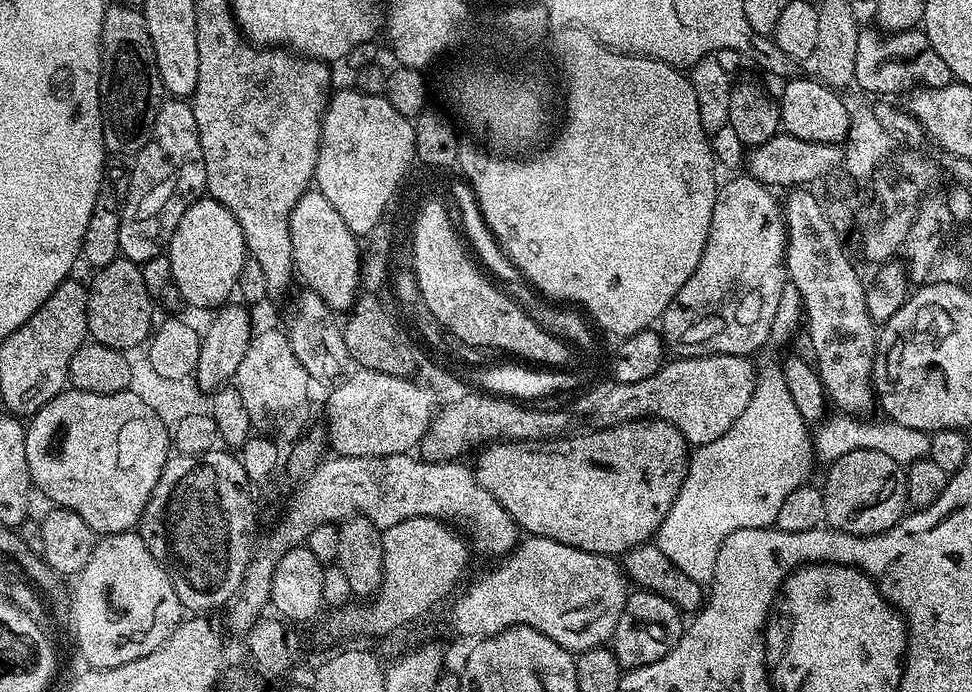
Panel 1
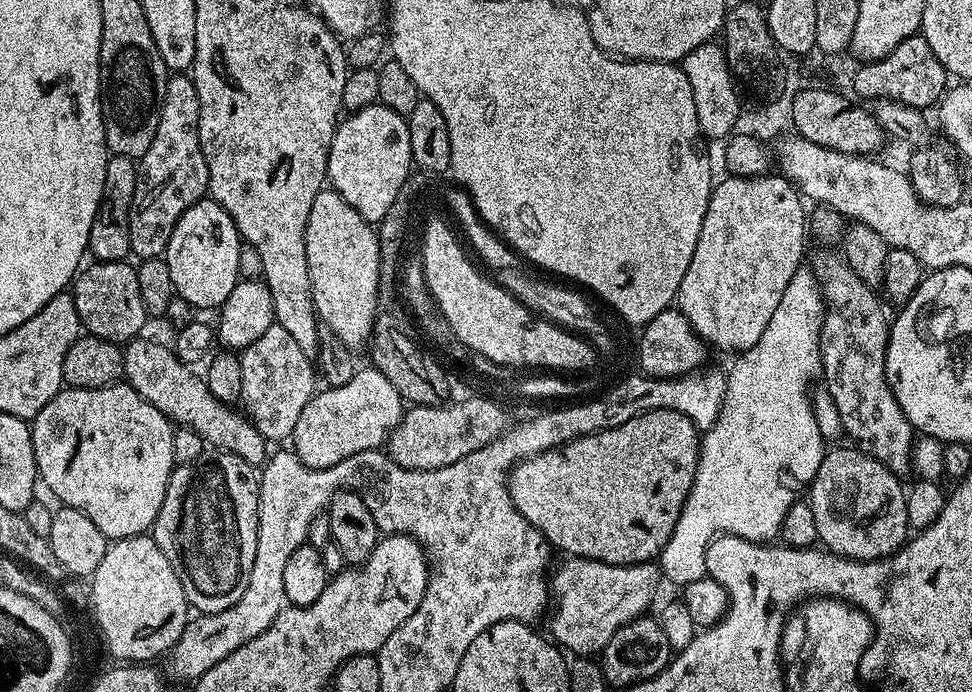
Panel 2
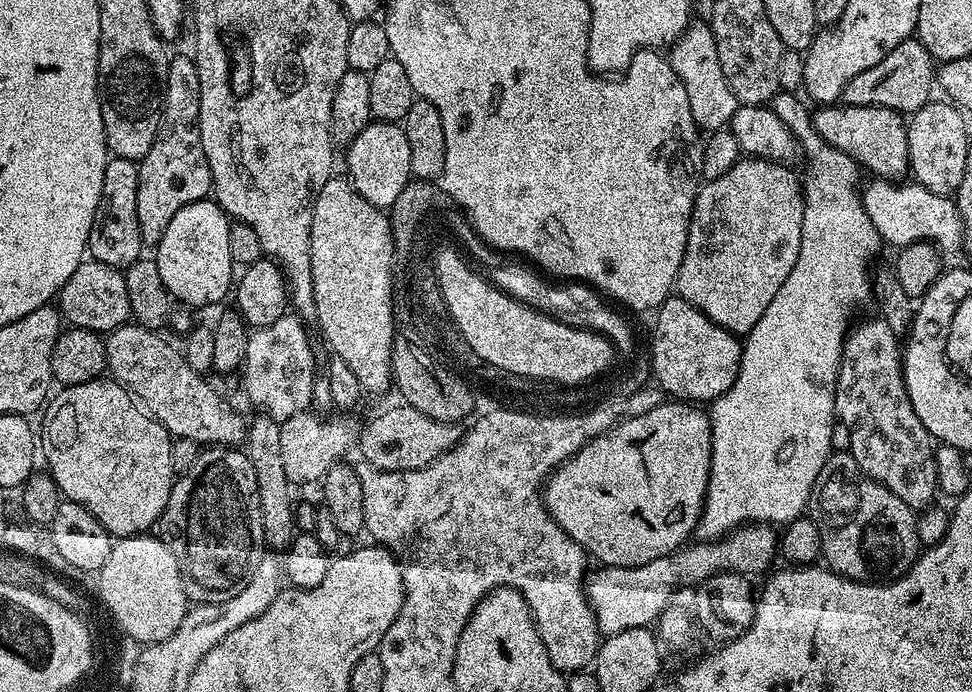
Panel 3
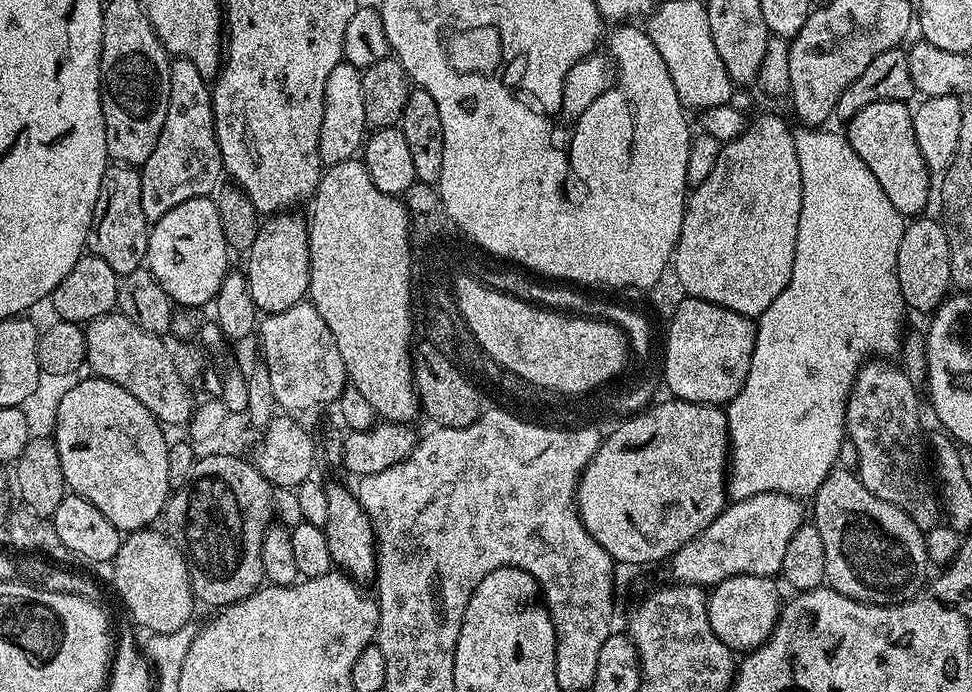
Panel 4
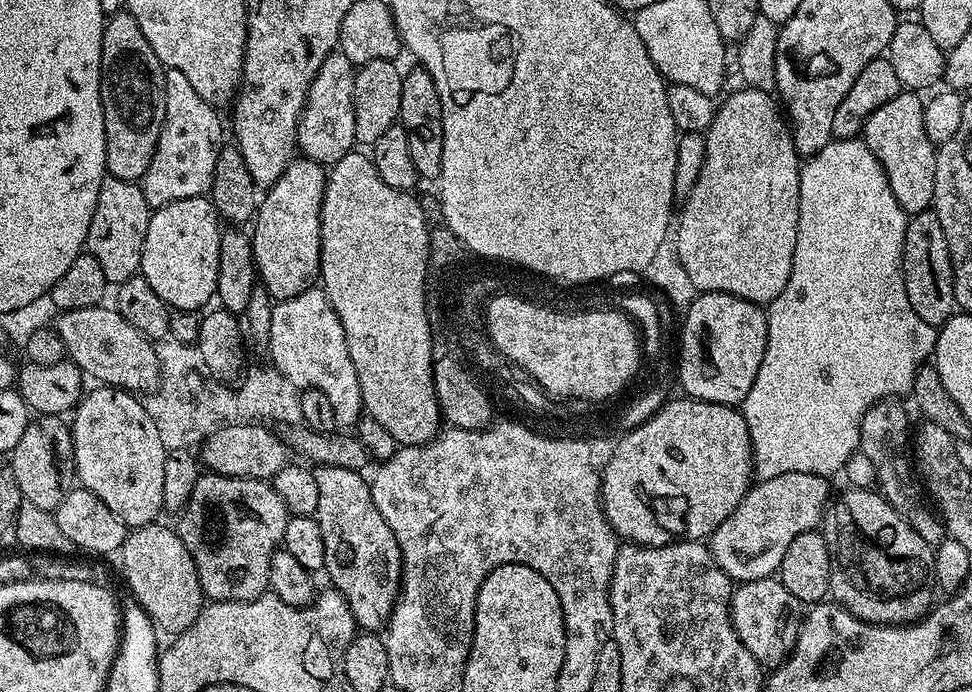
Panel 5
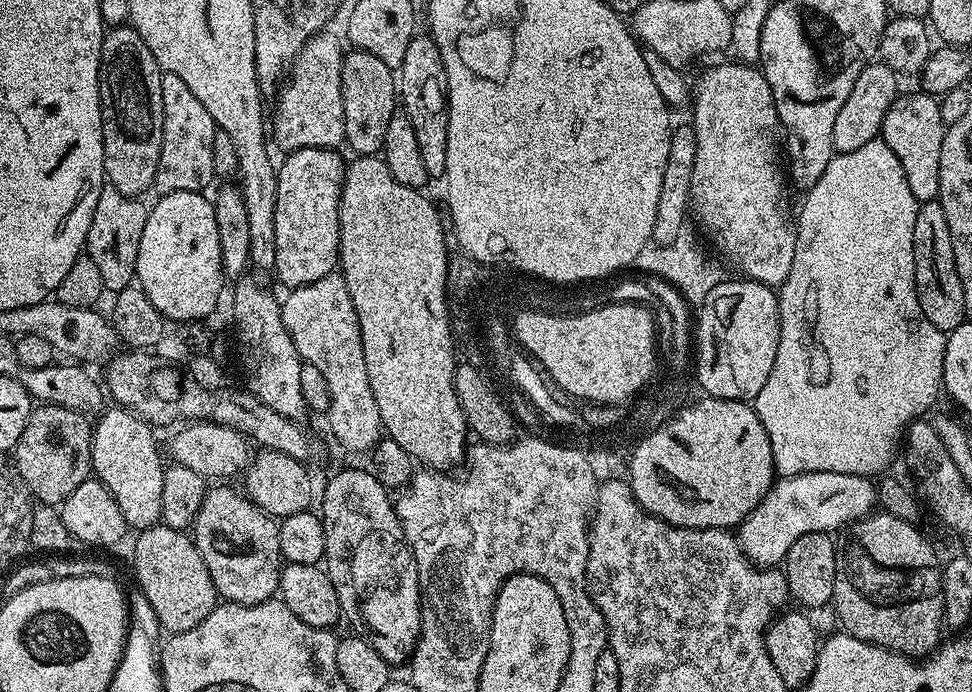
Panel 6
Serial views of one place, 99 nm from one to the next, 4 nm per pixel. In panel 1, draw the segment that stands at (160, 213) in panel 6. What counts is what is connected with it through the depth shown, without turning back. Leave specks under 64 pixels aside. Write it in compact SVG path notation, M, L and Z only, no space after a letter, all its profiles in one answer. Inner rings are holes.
M201 198L182 214L168 243L166 255L170 258L172 283L182 290L185 305L191 308L219 309L229 303L236 292L238 274L246 259L242 226L218 201Z

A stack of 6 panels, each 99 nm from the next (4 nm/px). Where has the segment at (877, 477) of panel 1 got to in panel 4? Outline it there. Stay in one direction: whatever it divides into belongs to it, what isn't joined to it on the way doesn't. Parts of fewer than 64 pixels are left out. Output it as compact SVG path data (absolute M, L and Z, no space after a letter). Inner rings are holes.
M833 468L811 504L811 519L826 546L827 587L864 604L901 604L922 591L930 576L924 532L898 506L870 494L855 471Z

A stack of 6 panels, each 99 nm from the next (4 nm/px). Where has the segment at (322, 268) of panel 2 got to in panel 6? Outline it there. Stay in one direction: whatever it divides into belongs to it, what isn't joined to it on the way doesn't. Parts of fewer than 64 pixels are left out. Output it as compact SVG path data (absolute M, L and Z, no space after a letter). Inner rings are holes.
M377 154L375 156L356 156L355 159L344 169L344 185L342 186L342 194L340 195L340 209L338 210L338 218L340 219L340 263L338 271L343 276L346 282L346 290L350 292L350 302L354 304L354 314L358 314L358 326L362 334L362 354L366 358L366 374L370 377L370 390L374 390L374 402L378 402L378 414L380 415L380 423L383 431L394 441L398 442L398 446L402 446L402 450L406 450L406 454L410 454L413 461L417 465L423 466L428 470L448 470L451 464L459 465L465 459L466 449L470 444L470 433L468 430L468 423L462 414L462 406L458 402L458 394L454 386L454 378L456 377L456 366L458 363L458 353L454 343L452 334L452 324L448 315L448 292L444 288L446 286L446 278L448 277L448 261L450 259L450 251L448 252L448 244L444 241L444 228L440 225L440 216L436 213L436 208L423 195L425 194L421 189L411 188L410 186L402 186L402 182L398 182L394 178L394 174L390 174L390 166L386 166L383 155Z

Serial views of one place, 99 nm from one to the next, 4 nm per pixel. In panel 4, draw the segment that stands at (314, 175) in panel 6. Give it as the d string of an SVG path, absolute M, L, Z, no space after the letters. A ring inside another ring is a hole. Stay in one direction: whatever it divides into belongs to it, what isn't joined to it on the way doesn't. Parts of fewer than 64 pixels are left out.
M289 210L269 215L258 230L258 238L254 238L254 246L246 253L248 268L248 289L250 298L254 298L257 313L267 314L290 310L290 306L301 303L307 297L310 286L310 246L308 245L308 220L299 216L299 211Z

